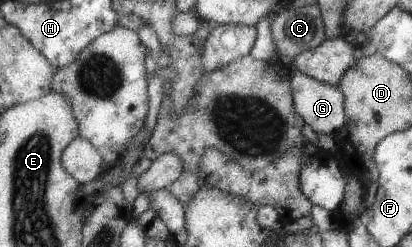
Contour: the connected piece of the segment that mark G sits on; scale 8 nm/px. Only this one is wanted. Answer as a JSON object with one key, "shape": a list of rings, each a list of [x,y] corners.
{"shape":[[[293,71],[289,86],[295,111],[314,133],[337,135],[344,129],[346,119],[341,88],[298,71]]]}

